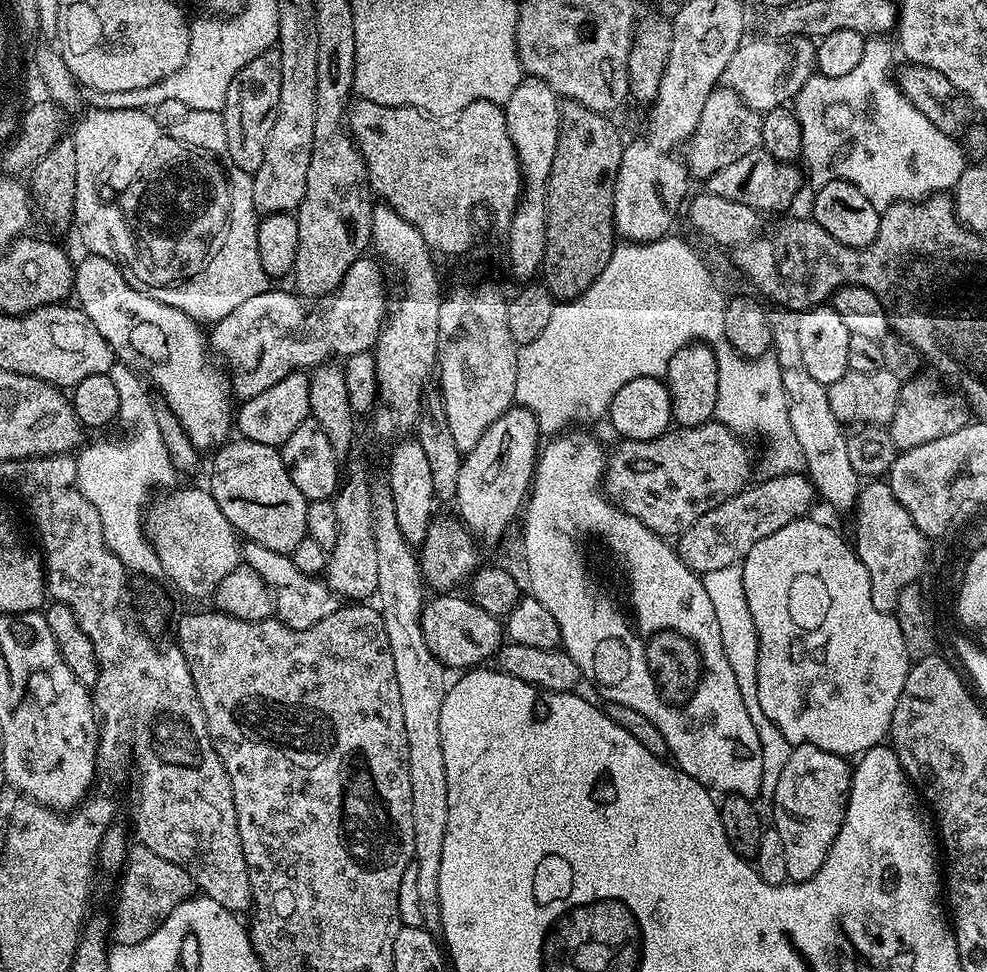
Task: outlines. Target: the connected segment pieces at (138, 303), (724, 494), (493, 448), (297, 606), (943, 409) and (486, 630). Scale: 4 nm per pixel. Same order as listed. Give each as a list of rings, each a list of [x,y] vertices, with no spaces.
[[[91,254],[85,257],[75,265],[74,300],[98,326],[98,334],[110,342],[113,357],[164,395],[172,411],[169,413],[182,424],[196,449],[221,447],[234,428],[234,393],[229,373],[210,355],[205,329],[182,310],[132,288],[115,259]]]
[[[719,422],[693,428],[676,426],[653,440],[621,439],[619,443],[613,452],[607,453],[602,491],[626,514],[638,518],[642,526],[665,538],[679,537],[681,532],[694,526],[694,522],[698,522],[706,510],[714,510],[714,506],[734,498],[734,494],[749,487],[752,472],[754,476],[754,456],[752,460],[744,445],[747,443]]]
[[[513,406],[478,438],[478,446],[463,453],[454,504],[460,507],[459,519],[473,537],[481,541],[503,538],[525,503],[541,447],[542,433],[532,411]]]
[[[245,543],[242,548],[243,563],[254,570],[266,582],[268,591],[272,594],[275,615],[286,626],[294,630],[306,630],[314,626],[314,622],[322,622],[322,618],[330,618],[338,607],[338,597],[323,579],[302,574],[298,566],[294,566],[291,555],[266,550],[261,544]]]
[[[921,374],[915,376],[913,380],[901,383],[894,418],[886,426],[893,442],[900,450],[934,442],[934,438],[946,438],[946,434],[954,434],[954,430],[962,430],[965,424],[969,423],[970,408],[963,395],[955,391],[947,392],[939,384],[941,381],[935,375],[932,376]]]
[[[460,594],[433,595],[436,597],[433,600],[431,597],[424,605],[420,625],[422,626],[422,634],[426,638],[426,646],[430,646],[430,650],[443,662],[445,669],[471,670],[495,657],[502,647],[502,641],[506,636],[506,628],[501,617],[488,614],[486,610],[482,610],[482,606],[478,606],[470,598],[464,597],[463,600],[462,597],[456,595]]]

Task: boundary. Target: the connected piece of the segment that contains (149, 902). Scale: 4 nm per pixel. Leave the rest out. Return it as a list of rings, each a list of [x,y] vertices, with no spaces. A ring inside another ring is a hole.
[[[139,842],[129,847],[118,879],[120,889],[116,892],[116,920],[114,916],[110,924],[110,936],[116,944],[137,944],[150,938],[153,930],[194,892],[190,873],[166,858],[158,858],[158,854]]]

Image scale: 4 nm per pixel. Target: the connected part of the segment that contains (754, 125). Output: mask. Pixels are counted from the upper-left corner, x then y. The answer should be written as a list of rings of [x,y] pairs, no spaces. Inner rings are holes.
[[[725,86],[716,87],[706,98],[706,106],[702,106],[702,118],[698,118],[698,126],[686,142],[689,173],[693,177],[707,178],[730,166],[730,162],[738,162],[738,158],[757,151],[761,147],[760,117],[761,113],[748,108],[738,93]]]

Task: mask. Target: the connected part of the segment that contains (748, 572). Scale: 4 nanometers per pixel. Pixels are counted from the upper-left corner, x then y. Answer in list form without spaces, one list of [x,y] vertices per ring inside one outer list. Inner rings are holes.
[[[813,518],[795,520],[782,530],[774,530],[770,538],[762,538],[746,554],[742,561],[740,572],[742,574],[742,584],[745,586],[746,602],[748,603],[750,616],[757,627],[758,638],[758,704],[782,730],[782,734],[789,742],[795,746],[798,744],[809,744],[818,746],[830,754],[838,754],[845,758],[856,758],[861,754],[881,743],[889,735],[892,719],[894,718],[894,706],[898,706],[898,694],[902,694],[902,686],[908,677],[910,661],[906,652],[906,645],[903,641],[902,631],[899,629],[899,622],[891,612],[883,612],[874,607],[874,602],[870,598],[870,574],[866,566],[858,557],[855,551],[835,532],[832,528],[827,528],[824,524],[819,524]]]

